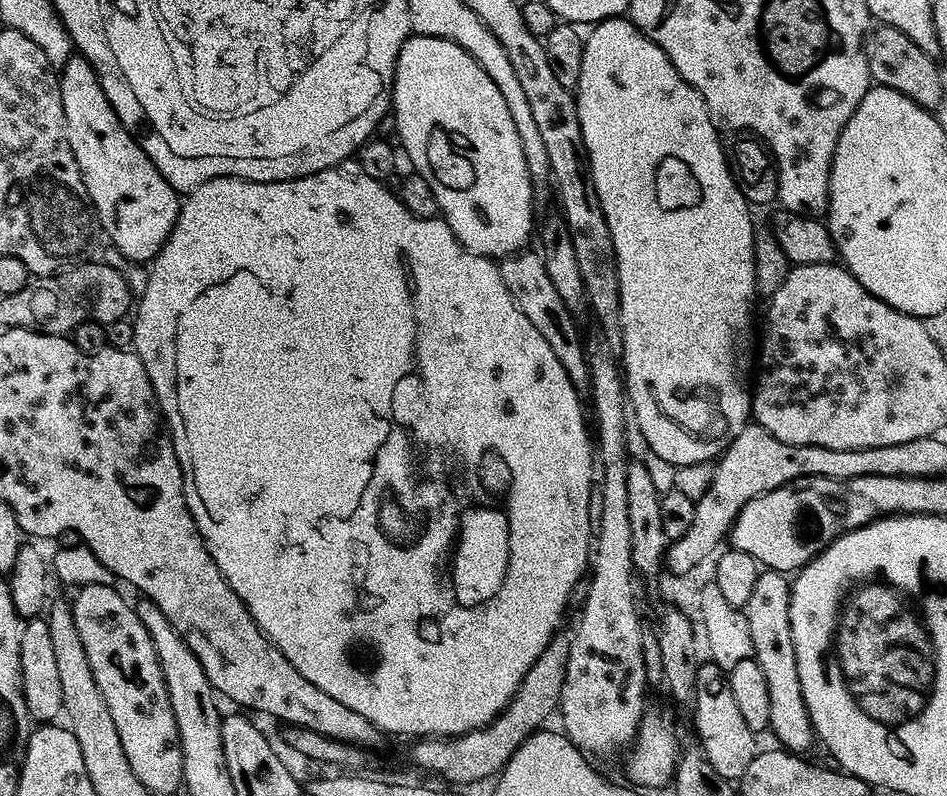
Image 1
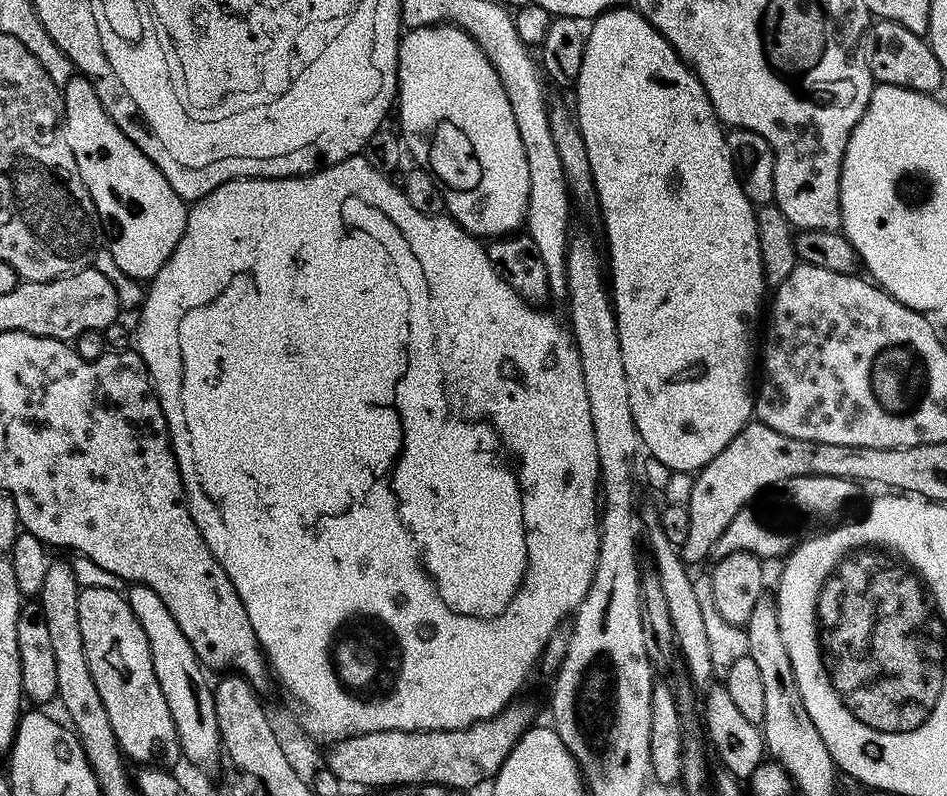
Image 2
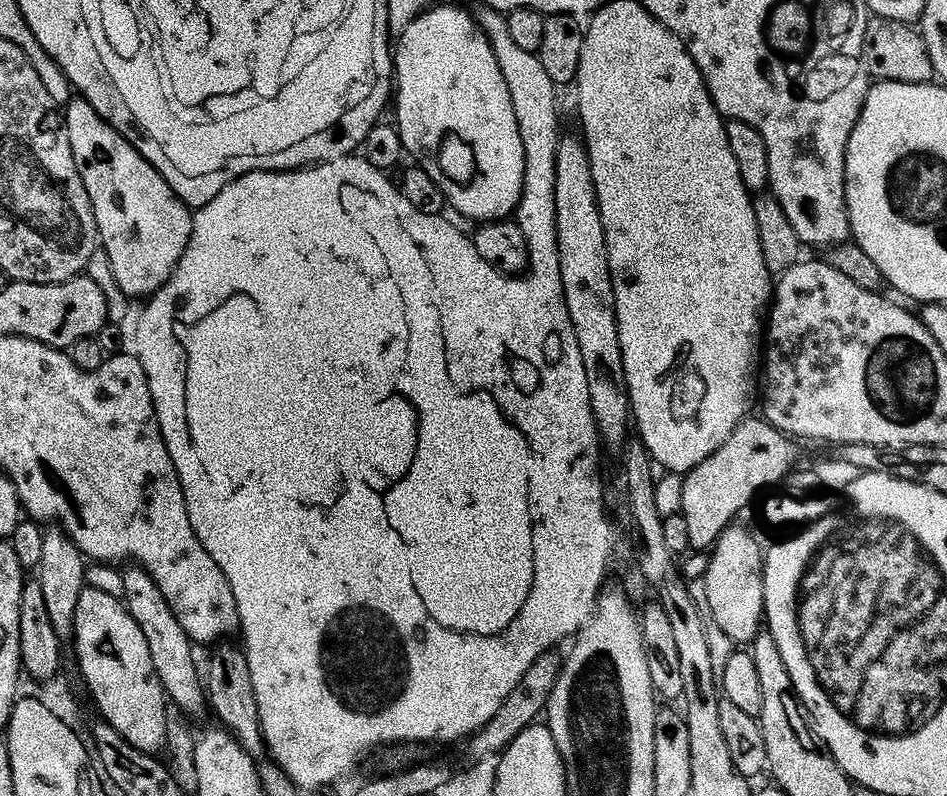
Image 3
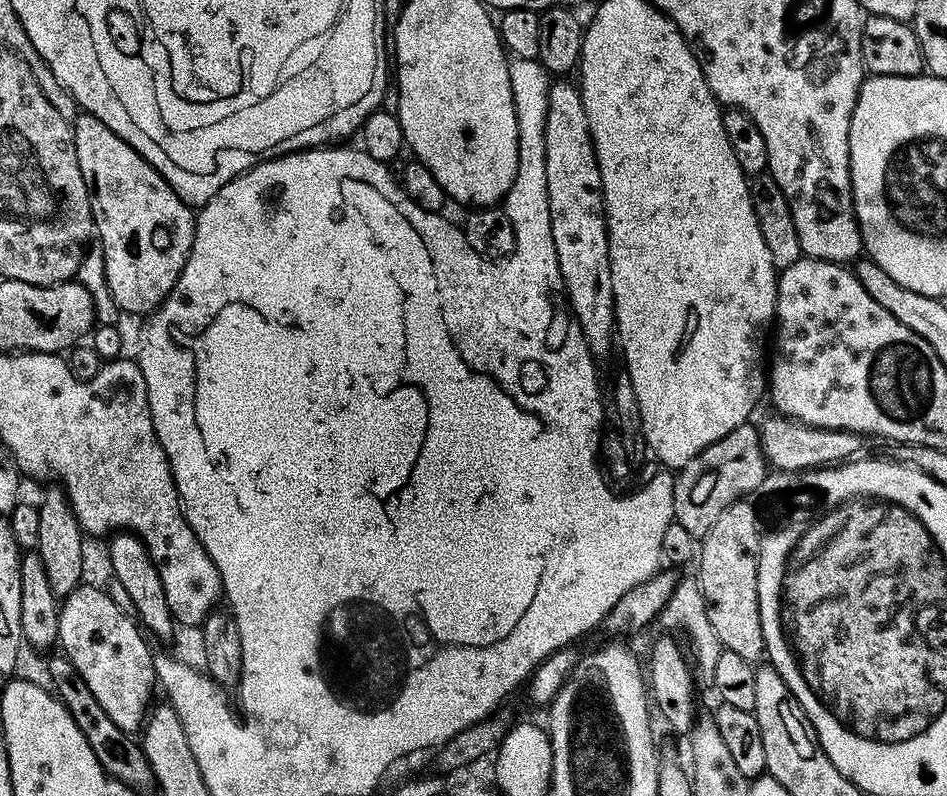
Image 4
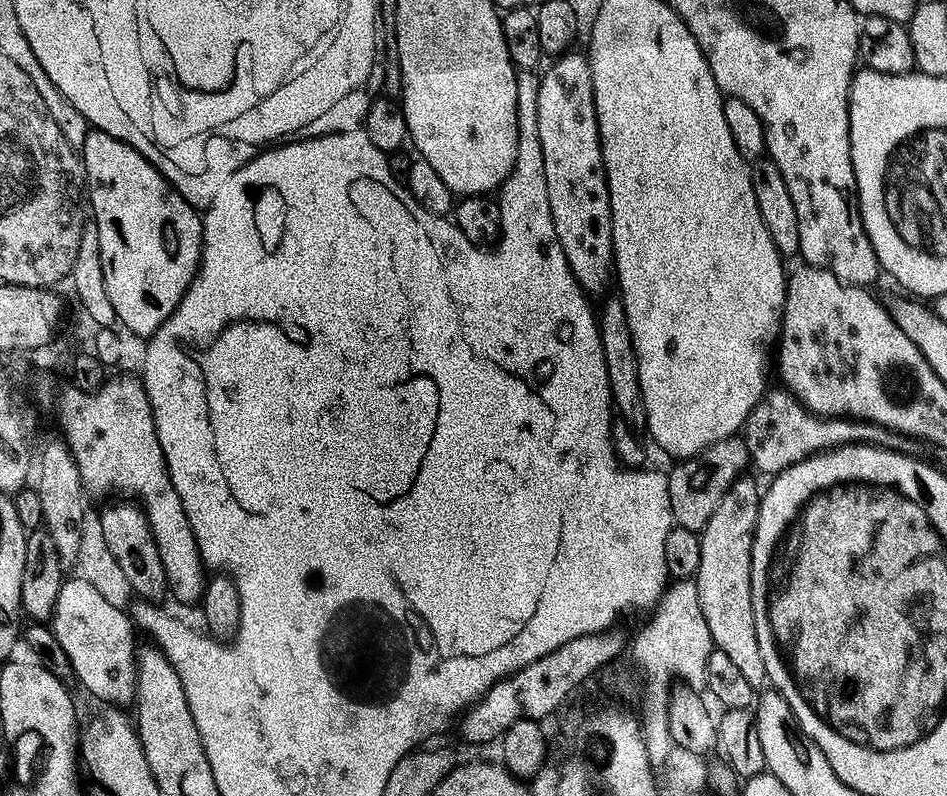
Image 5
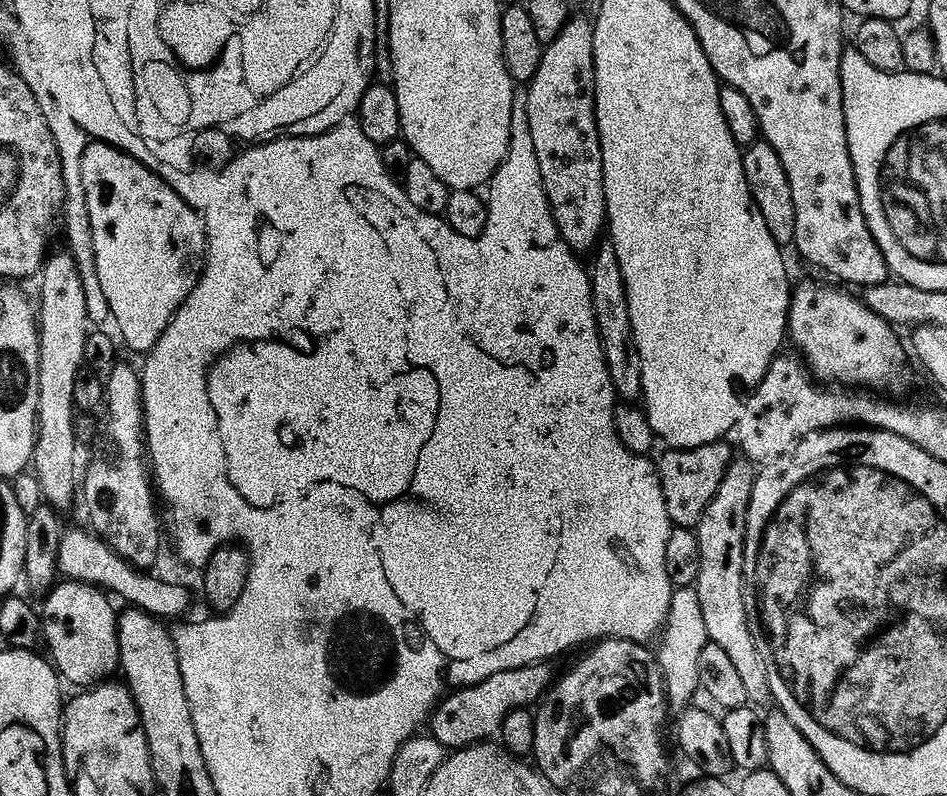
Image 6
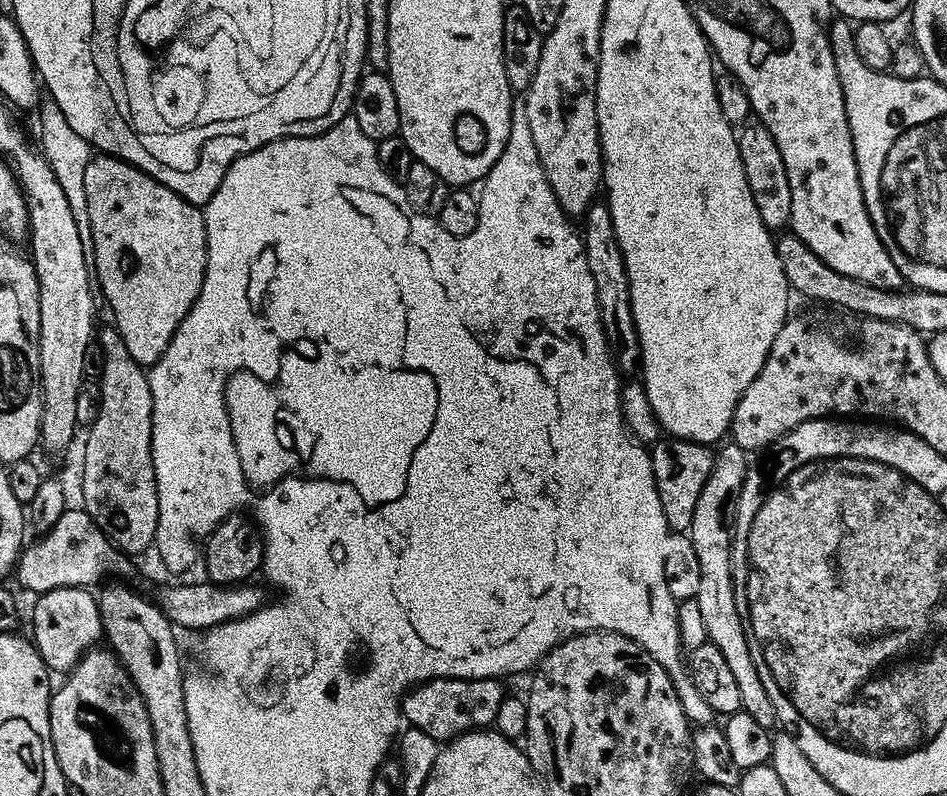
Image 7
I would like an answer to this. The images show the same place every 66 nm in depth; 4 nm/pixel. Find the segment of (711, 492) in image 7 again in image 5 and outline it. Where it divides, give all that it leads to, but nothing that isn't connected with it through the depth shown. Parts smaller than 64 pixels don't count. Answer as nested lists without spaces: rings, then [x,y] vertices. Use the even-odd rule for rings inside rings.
[[[741,474],[722,494],[718,510],[710,514],[710,522],[699,533],[702,546],[702,562],[698,562],[695,574],[697,601],[702,617],[712,635],[715,651],[727,654],[753,690],[765,687],[768,675],[758,650],[758,634],[754,630],[754,606],[752,605],[752,536],[756,532],[756,519],[760,509],[762,488],[756,485],[755,475]]]

